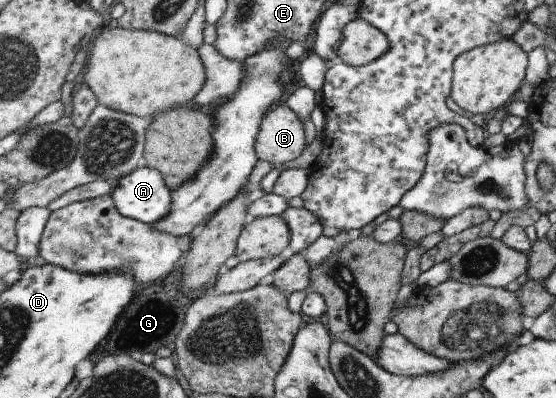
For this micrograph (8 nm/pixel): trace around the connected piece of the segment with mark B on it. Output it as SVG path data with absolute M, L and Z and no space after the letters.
M279 105L272 111L266 113L262 119L262 127L254 145L256 158L267 161L273 166L284 167L289 161L298 159L308 144L308 130L304 127L302 120L286 105Z

